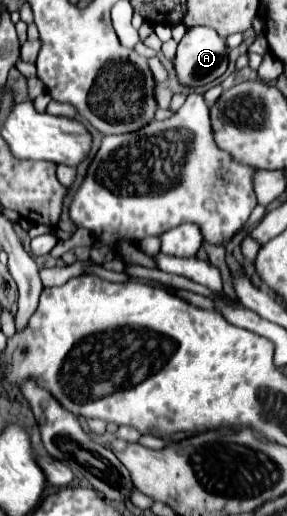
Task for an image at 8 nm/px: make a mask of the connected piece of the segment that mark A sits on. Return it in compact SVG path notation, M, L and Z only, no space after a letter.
M209 26L189 28L177 46L173 58L175 74L181 86L205 86L227 70L227 46Z

